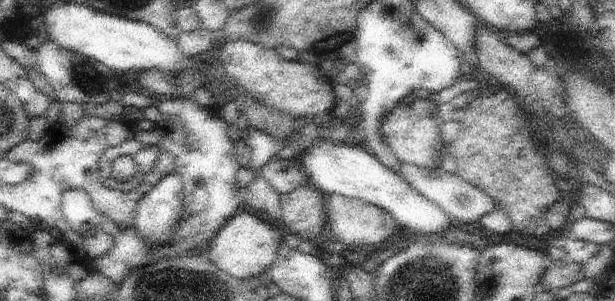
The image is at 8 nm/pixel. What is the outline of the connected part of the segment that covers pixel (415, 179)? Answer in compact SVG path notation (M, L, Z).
M400 163L400 175L408 181L410 187L414 187L422 195L426 195L430 201L434 201L438 207L442 207L454 219L454 225L458 225L458 227L466 227L466 225L474 227L480 217L484 217L486 213L490 213L494 209L492 197L488 197L482 189L470 185L468 181L460 179L452 171L444 171L440 167L426 169L426 167L410 165L410 163Z

